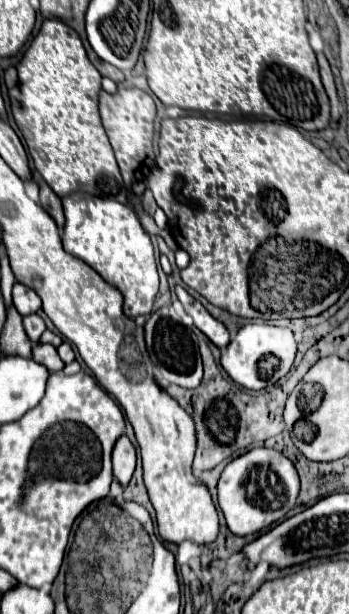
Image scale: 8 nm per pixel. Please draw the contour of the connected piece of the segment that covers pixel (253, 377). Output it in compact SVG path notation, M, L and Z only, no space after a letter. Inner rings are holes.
M250 323L238 331L234 341L230 341L220 363L224 371L238 385L246 389L264 389L268 385L274 385L280 377L284 377L290 371L294 357L296 357L296 339L290 329L274 327L268 323L260 323L260 325Z

